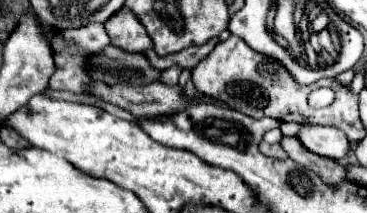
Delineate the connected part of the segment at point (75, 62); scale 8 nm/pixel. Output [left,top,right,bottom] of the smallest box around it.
[50,24,110,94]

